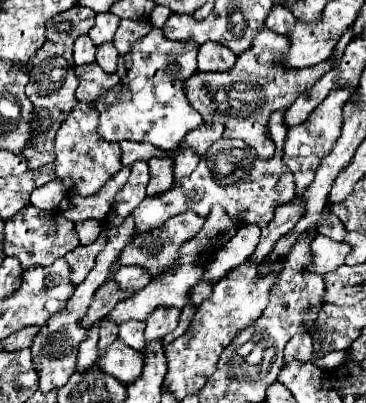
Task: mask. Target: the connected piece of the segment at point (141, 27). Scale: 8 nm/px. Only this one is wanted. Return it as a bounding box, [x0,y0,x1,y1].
[113,20,151,56]

